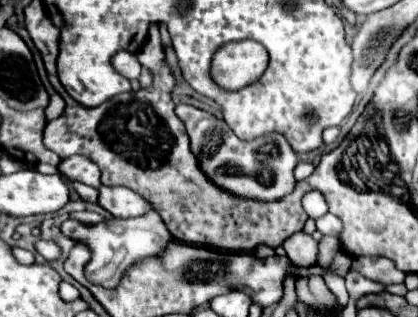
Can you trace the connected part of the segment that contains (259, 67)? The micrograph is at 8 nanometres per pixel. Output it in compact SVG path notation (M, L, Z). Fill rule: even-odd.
M244 40L224 44L212 60L212 80L220 84L222 90L240 90L246 84L258 80L268 64L268 52L262 44Z

